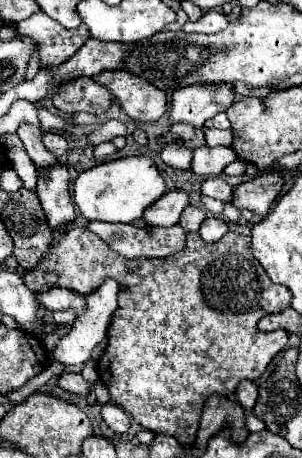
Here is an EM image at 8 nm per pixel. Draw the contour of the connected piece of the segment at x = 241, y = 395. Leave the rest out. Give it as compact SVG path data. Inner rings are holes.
M250 380L240 382L240 386L236 390L236 398L244 406L244 410L250 412L252 406L254 406L254 402L256 402L256 398L258 398L258 386L254 382L250 382Z

